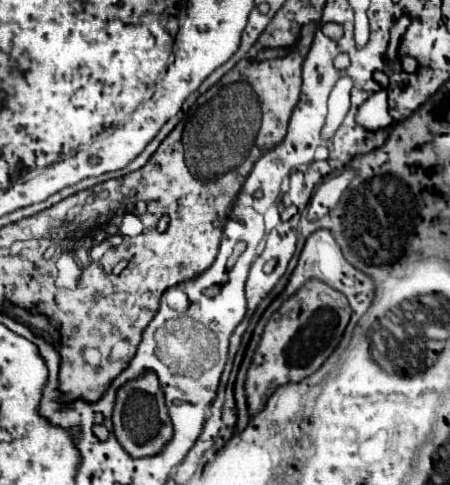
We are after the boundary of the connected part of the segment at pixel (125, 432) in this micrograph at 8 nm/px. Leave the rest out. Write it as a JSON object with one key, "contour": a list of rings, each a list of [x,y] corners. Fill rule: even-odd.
{"contour":[[[147,371],[141,379],[125,383],[117,391],[115,409],[113,409],[113,431],[119,445],[133,457],[153,457],[163,451],[163,447],[173,439],[173,423],[167,413],[165,397],[159,387],[159,379],[155,373]]]}

